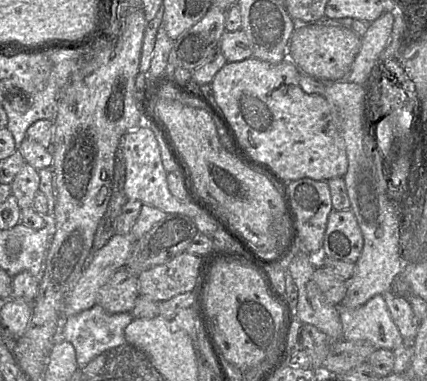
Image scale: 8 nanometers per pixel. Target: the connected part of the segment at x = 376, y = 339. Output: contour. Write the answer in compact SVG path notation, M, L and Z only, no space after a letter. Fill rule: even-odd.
M375 295L358 308L349 309L338 305L342 323L342 336L346 340L368 341L376 349L398 348L404 338L393 322L385 298Z

